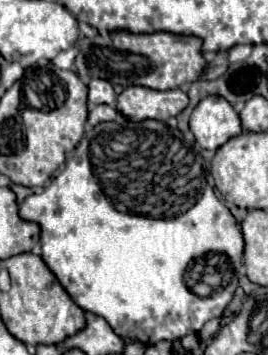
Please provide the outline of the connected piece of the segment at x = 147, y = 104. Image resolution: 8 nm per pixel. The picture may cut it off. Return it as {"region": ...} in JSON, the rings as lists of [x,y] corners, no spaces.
{"region":[[[127,87],[117,97],[117,111],[133,121],[167,121],[187,107],[189,99],[181,89],[151,91],[147,87]]]}

